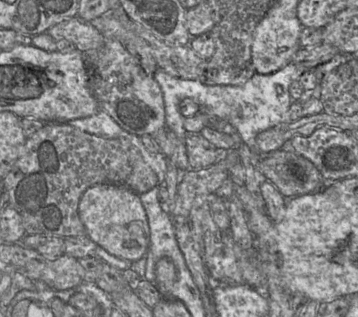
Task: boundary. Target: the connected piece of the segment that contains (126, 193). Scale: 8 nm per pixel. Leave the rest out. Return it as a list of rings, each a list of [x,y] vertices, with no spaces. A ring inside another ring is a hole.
[[[115,184],[91,186],[80,198],[78,213],[86,229],[86,236],[110,254],[132,262],[146,254],[150,230],[145,209],[137,193]]]

